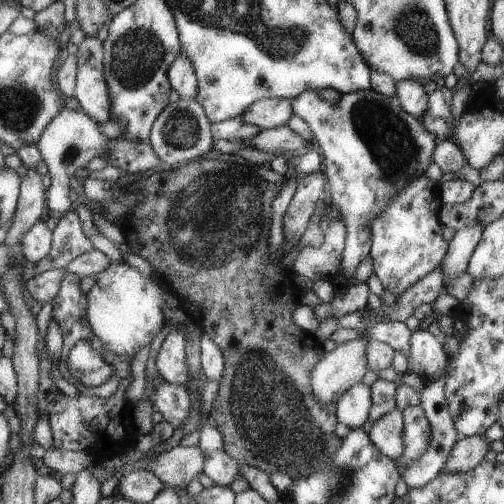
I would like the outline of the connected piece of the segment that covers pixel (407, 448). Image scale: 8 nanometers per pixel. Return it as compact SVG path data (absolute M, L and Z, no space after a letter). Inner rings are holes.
M417 404L402 408L402 441L403 450L400 456L409 464L426 450L430 443L430 423L426 413Z

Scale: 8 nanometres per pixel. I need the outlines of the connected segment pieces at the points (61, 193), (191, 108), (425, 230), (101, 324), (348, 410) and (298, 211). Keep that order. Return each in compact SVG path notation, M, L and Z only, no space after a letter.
M63 109L51 121L50 126L43 131L42 138L37 145L41 149L46 170L50 172L52 180L48 187L48 214L63 217L67 211L75 208L75 204L69 198L69 190L71 190L69 179L77 170L89 167L87 163L89 160L99 158L99 156L102 158L106 142L109 140L99 130L99 123L84 111Z
M179 98L176 102L167 103L150 128L149 143L153 152L169 167L185 164L191 159L199 158L212 148L211 141L210 122L207 114L196 99L192 98Z
M424 174L416 176L388 202L371 224L370 260L372 272L384 290L396 297L408 286L440 266L448 242L442 237L444 226L437 220L441 206L438 185Z
M113 261L103 272L100 272L97 274L97 280L95 284L92 286L92 288L87 292L88 293L88 319L90 320L90 325L92 326L92 329L95 331L95 334L99 335L99 338L110 348L110 352L113 356L119 356L119 357L126 357L129 355L131 358L134 356L136 352L140 350L140 348L143 348L143 346L147 345L149 342L151 342L151 339L155 336L155 334L159 331L162 324L164 324L163 319L163 312L161 312L161 305L162 298L161 294L159 293L159 286L161 283L156 281L154 278L151 280L151 278L145 278L145 276L141 276L141 272L139 272L138 269L135 267L129 266L126 261L121 261L119 263Z
M359 382L339 396L336 419L346 431L358 429L367 420L369 409L370 387Z
M319 172L306 175L298 178L295 194L291 197L285 214L281 217L283 236L290 237L293 241L299 241L303 236L315 202L324 197L325 176Z

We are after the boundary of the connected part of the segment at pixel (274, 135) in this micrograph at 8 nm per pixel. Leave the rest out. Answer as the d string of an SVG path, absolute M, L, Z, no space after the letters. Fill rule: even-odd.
M287 125L260 129L255 136L244 139L244 144L263 152L277 151L284 155L300 153L308 147L302 137L295 134Z

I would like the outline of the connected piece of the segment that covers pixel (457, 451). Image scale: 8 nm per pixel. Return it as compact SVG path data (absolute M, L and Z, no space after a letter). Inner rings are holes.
M483 435L457 439L438 473L466 473L483 460L483 455L489 449L488 444L483 440Z

